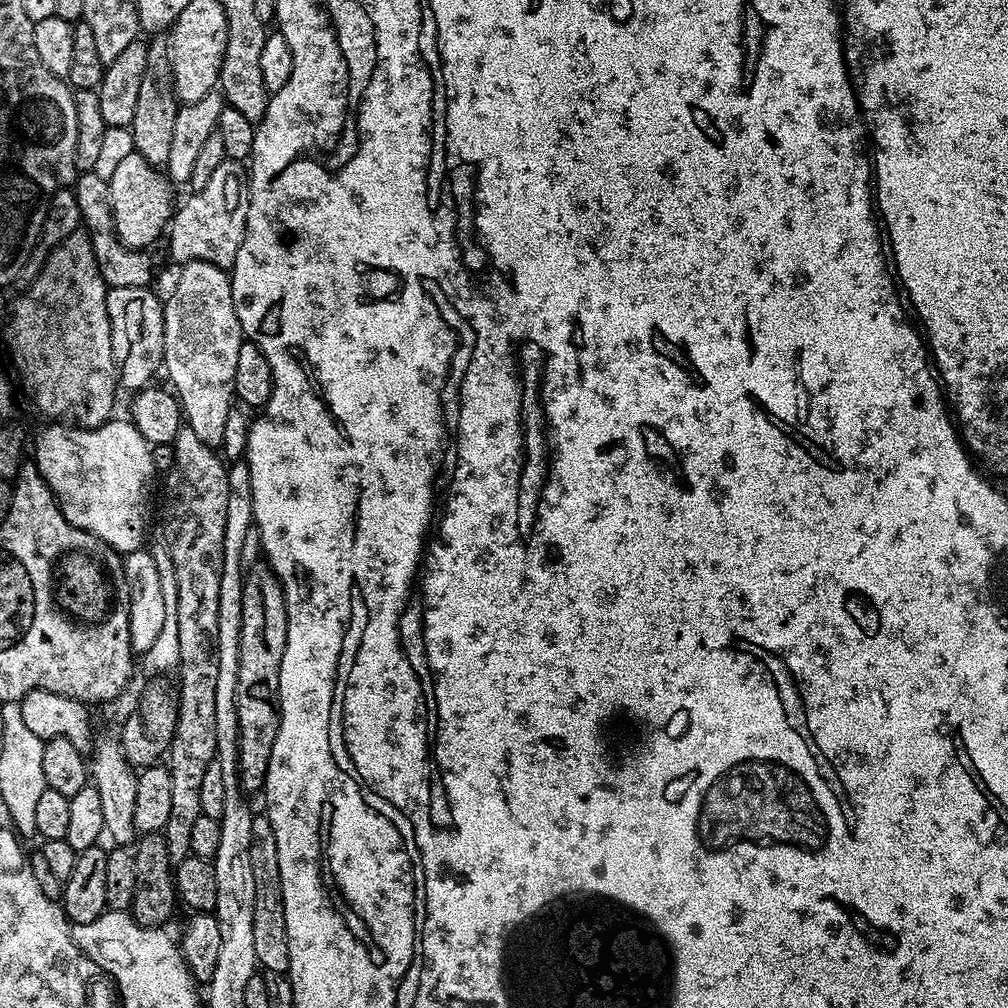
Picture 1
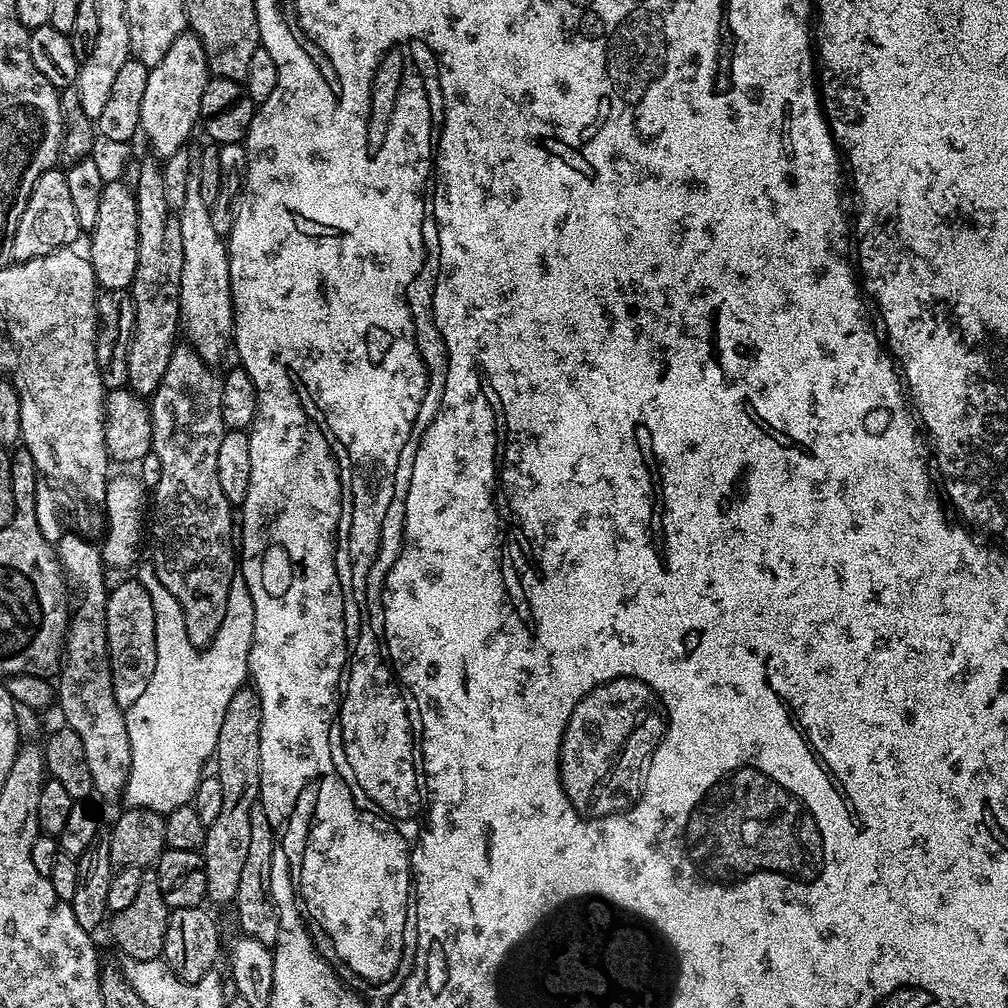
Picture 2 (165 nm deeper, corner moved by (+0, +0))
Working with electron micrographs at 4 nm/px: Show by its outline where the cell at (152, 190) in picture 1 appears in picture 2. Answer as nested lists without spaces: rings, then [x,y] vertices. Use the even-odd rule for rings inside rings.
[[[123,179],[105,183],[102,190],[102,202],[98,202],[98,222],[90,229],[92,245],[86,248],[86,255],[92,269],[97,285],[104,290],[131,289],[134,270],[138,266],[138,210],[136,209],[136,194],[131,187],[124,185]]]

